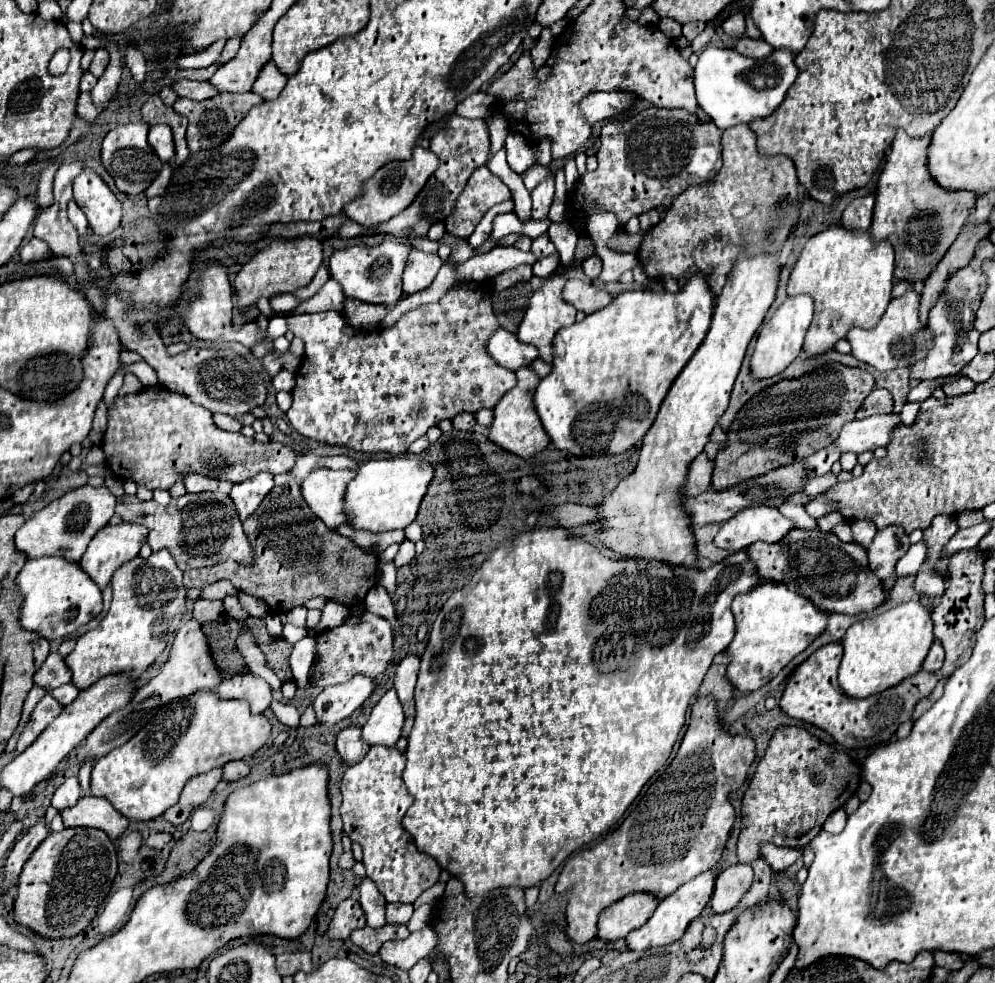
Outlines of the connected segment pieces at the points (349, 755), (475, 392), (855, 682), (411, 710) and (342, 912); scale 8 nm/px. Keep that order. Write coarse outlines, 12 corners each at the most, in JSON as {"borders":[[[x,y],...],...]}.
{"borders":[[[359,726],[339,732],[337,752],[345,764],[357,764],[367,754]],[[487,282],[391,328],[287,316],[299,434],[403,454],[517,380]],[[903,602],[855,622],[839,686],[879,694],[921,670],[931,610]],[[407,654],[395,672],[405,716],[415,716],[419,656]],[[343,900],[329,924],[329,938],[345,940],[365,926],[357,900]]]}

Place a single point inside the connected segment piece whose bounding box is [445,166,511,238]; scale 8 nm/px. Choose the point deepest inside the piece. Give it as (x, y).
(484, 189)

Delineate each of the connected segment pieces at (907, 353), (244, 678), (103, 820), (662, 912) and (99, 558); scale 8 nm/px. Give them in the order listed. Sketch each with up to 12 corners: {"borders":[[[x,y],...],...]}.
{"borders":[[[919,294],[893,298],[875,328],[851,328],[853,356],[887,372],[925,356]],[[253,674],[223,680],[221,698],[243,698],[251,712],[263,714],[271,686]],[[91,794],[61,812],[65,826],[89,826],[119,838],[129,820]],[[715,874],[695,876],[663,898],[629,950],[677,942],[713,894]],[[107,524],[79,566],[103,590],[135,558],[147,528]]]}

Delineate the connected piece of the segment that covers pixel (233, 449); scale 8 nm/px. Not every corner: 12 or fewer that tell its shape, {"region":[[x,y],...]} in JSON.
{"region":[[161,386],[109,404],[115,476],[167,490],[189,470],[237,484],[303,452],[213,424]]}

